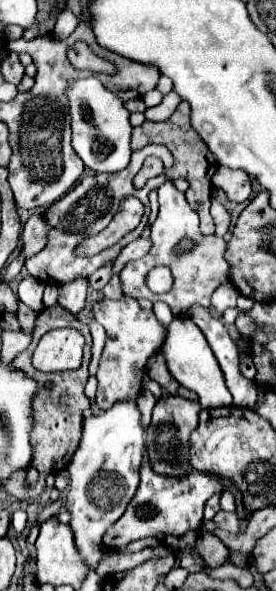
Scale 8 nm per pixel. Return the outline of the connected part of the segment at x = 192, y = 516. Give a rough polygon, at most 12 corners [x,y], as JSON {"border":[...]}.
{"border":[[141,468],[139,488],[109,528],[111,548],[153,536],[201,572],[187,552],[217,478],[177,480]]}

